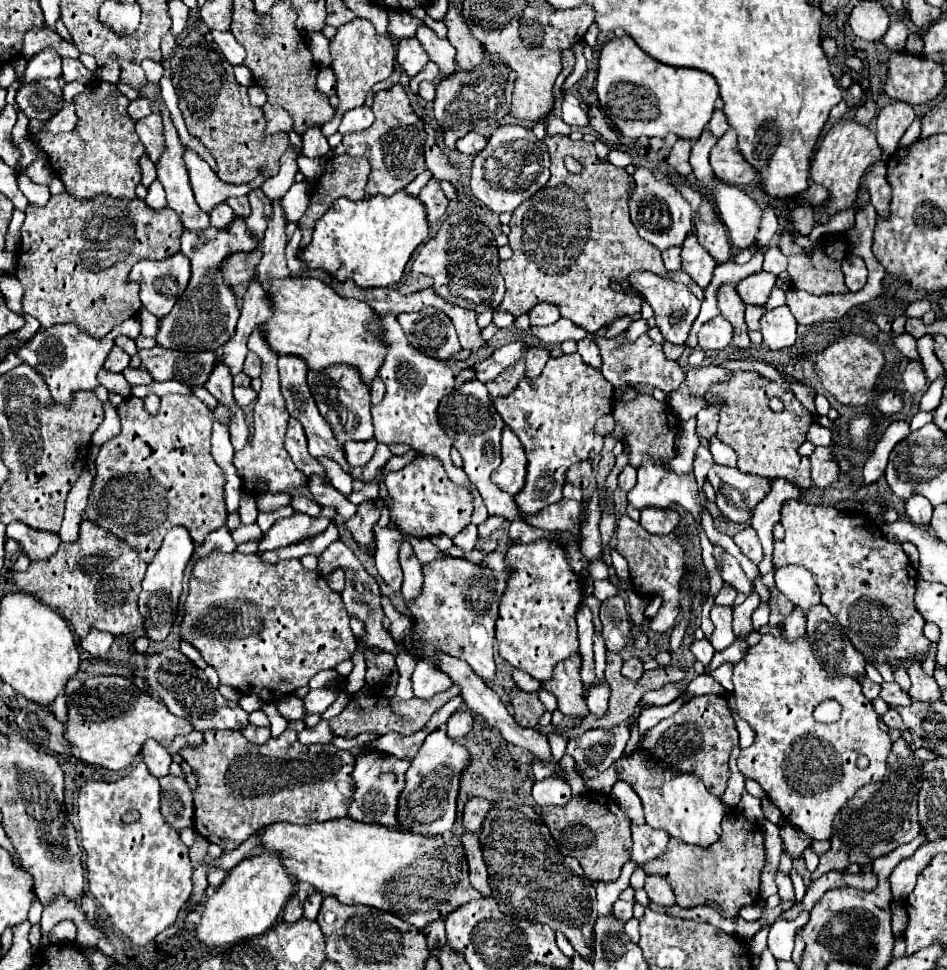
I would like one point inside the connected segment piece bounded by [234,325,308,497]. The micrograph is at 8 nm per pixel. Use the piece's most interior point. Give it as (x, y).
(263, 465)

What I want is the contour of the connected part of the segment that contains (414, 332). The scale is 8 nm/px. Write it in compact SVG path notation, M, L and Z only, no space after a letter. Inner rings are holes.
M424 307L416 313L402 313L398 315L398 323L402 325L410 345L418 347L426 355L450 359L450 355L462 349L452 321L436 307Z

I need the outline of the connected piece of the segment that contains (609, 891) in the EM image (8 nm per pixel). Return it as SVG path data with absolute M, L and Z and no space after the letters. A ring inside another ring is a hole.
M631 860L624 864L620 877L614 882L599 882L596 886L596 910L599 916L607 916L612 912L613 904L620 893L629 887L630 877L639 865Z

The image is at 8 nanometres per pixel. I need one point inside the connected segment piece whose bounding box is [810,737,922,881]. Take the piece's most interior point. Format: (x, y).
(880, 817)

